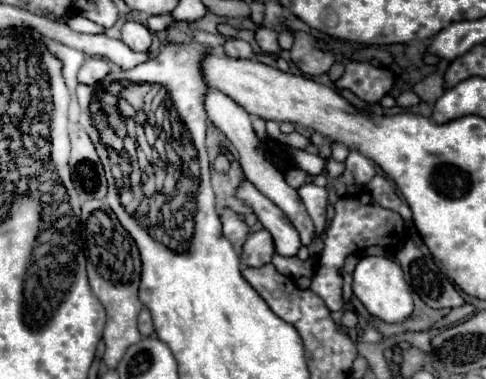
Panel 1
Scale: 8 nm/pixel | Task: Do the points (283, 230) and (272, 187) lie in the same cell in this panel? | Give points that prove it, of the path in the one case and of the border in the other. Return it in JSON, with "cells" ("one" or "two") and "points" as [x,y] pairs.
{"cells":"two","points":[[247,178],[290,219],[292,225],[294,225],[299,233],[301,246]]}

